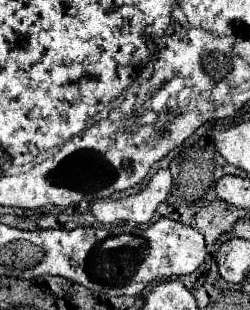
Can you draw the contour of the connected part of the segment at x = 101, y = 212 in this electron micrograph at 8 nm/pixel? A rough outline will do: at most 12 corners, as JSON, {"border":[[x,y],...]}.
{"border":[[159,170],[137,194],[93,200],[101,224],[145,224],[171,190]]}

